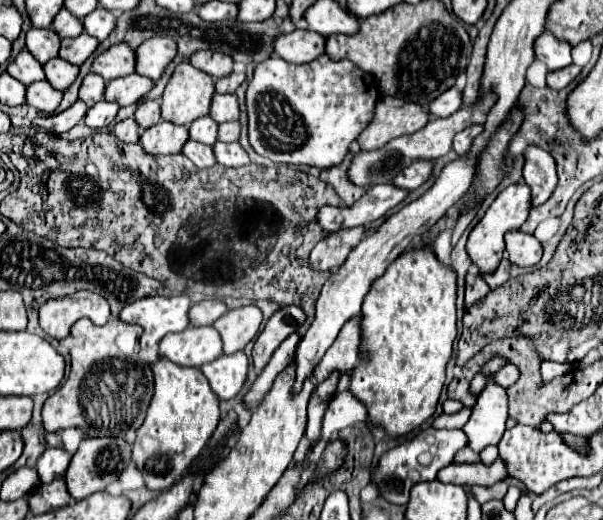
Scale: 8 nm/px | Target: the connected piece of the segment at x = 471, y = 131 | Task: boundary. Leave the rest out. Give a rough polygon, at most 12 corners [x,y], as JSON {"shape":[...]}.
{"shape":[[481,125],[467,127],[453,139],[457,155],[469,153],[473,139],[483,133]]}

